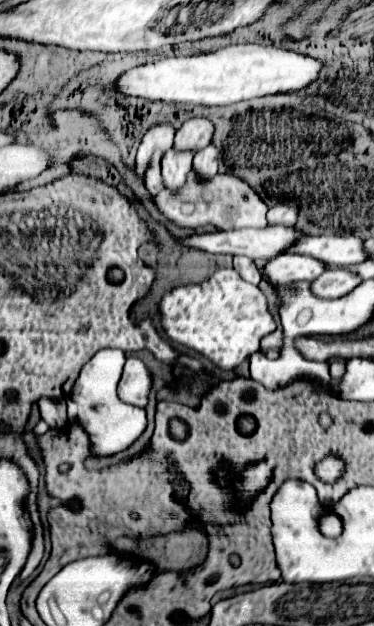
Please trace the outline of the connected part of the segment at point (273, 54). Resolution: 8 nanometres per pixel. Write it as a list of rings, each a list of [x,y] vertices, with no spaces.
[[[236,44],[218,48],[216,52],[194,56],[172,56],[122,72],[114,80],[114,92],[122,96],[136,96],[150,102],[172,104],[202,104],[226,106],[240,100],[300,90],[320,76],[322,62],[306,58],[292,50],[258,44]]]

